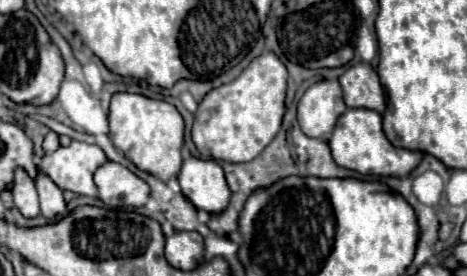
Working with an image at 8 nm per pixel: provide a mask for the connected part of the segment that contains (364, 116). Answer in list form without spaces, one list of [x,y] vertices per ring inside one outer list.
[[[352,108],[342,114],[338,120],[330,140],[332,156],[338,166],[356,170],[360,174],[376,174],[376,176],[408,176],[422,160],[422,152],[416,150],[404,150],[390,144],[382,130],[382,116],[374,110],[366,108]]]

